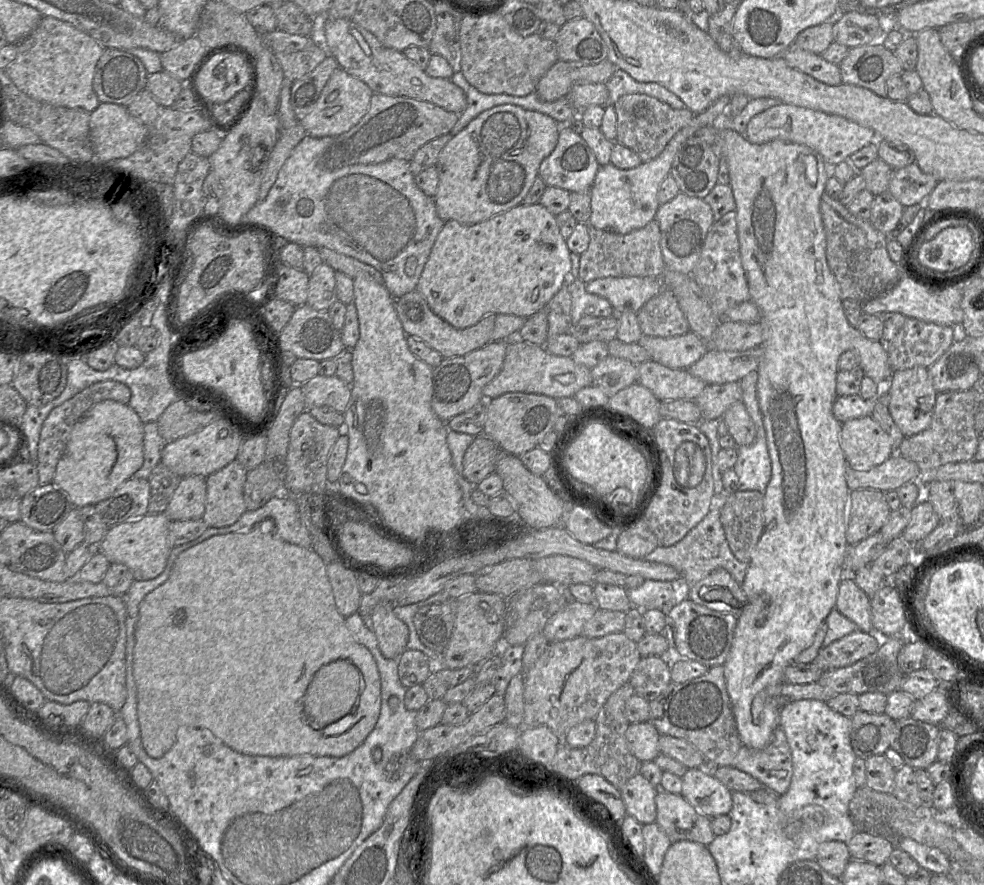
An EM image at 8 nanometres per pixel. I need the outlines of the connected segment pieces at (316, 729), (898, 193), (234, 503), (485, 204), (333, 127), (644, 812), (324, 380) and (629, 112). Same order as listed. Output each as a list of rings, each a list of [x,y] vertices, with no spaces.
[[[274,524],[270,525],[272,530],[263,525],[248,533],[216,535],[182,552],[168,579],[140,603],[135,629],[133,675],[137,686],[141,741],[150,757],[164,756],[175,744],[177,730],[183,725],[206,728],[239,753],[271,757],[343,757],[354,751],[374,729],[381,711],[379,671],[372,653],[356,640],[346,626],[346,618],[336,607],[327,576],[327,564],[312,548],[303,548],[277,538]]]
[[[914,162],[906,167],[894,169],[888,191],[904,207],[908,207],[924,204],[937,183],[936,178],[923,172]]]
[[[235,459],[206,477],[206,506],[202,520],[208,527],[231,526],[247,511],[244,502],[247,474]]]
[[[501,104],[481,112],[444,146],[436,168],[439,185],[434,197],[438,216],[444,221],[455,220],[465,225],[484,222],[519,204],[527,195],[541,162],[554,150],[561,124],[552,117],[514,104]]]
[[[338,67],[324,86],[314,109],[299,118],[299,123],[305,129],[307,136],[315,138],[337,137],[359,123],[369,109],[373,94],[374,92],[367,84]]]
[[[640,773],[630,778],[623,788],[617,788],[626,808],[627,815],[635,818],[640,824],[656,822],[656,796],[659,787],[653,786]]]
[[[316,375],[301,384],[306,407],[333,407],[336,411],[345,412],[351,397],[351,386],[337,375]]]
[[[639,93],[621,96],[613,107],[617,119],[615,141],[638,154],[642,162],[657,157],[674,135],[688,125],[695,115],[687,107],[674,109],[655,97]]]

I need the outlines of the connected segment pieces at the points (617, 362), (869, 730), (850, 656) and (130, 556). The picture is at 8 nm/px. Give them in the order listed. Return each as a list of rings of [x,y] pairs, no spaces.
[[[608,355],[591,369],[592,384],[611,397],[638,382],[637,366],[628,360]]]
[[[859,709],[851,717],[850,744],[857,757],[867,759],[890,748],[895,721],[886,715]]]
[[[861,630],[854,631],[819,650],[812,662],[822,671],[852,665],[879,648],[875,637]]]
[[[165,513],[145,514],[143,517],[110,527],[103,540],[94,547],[106,556],[110,563],[125,565],[136,581],[152,580],[166,567],[172,547],[169,544],[171,520]]]

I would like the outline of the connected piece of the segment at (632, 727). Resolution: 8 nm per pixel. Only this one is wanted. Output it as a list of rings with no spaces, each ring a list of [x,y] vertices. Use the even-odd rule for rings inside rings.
[[[649,721],[629,724],[625,736],[630,752],[641,762],[653,761],[660,755],[660,733]]]

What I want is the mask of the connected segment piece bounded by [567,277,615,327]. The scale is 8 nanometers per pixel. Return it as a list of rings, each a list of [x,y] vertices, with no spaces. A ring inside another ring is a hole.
[[[568,278],[568,290],[572,297],[572,327],[586,317],[610,317],[615,314],[611,303],[598,295],[588,293],[580,278]]]

